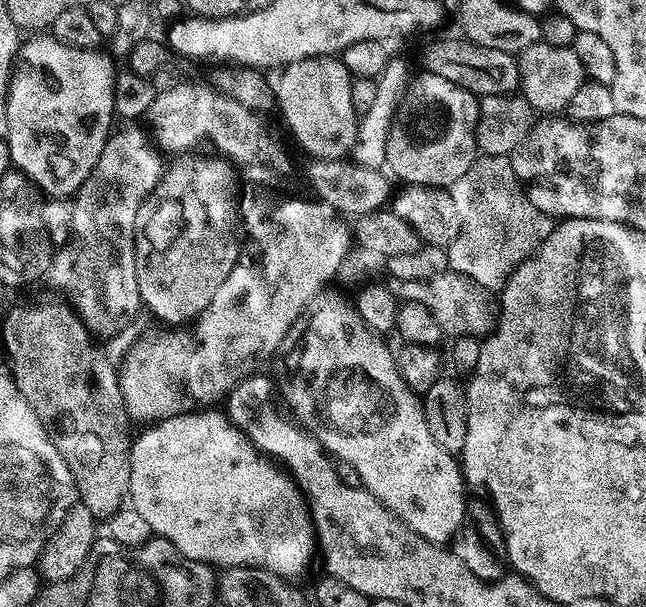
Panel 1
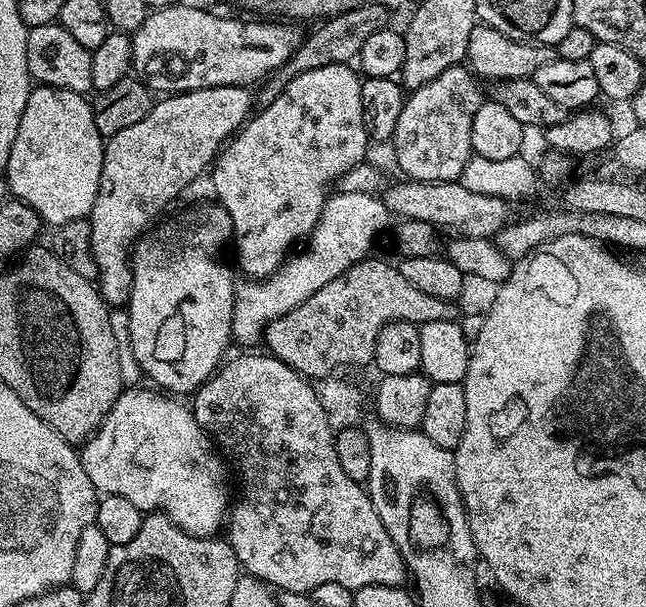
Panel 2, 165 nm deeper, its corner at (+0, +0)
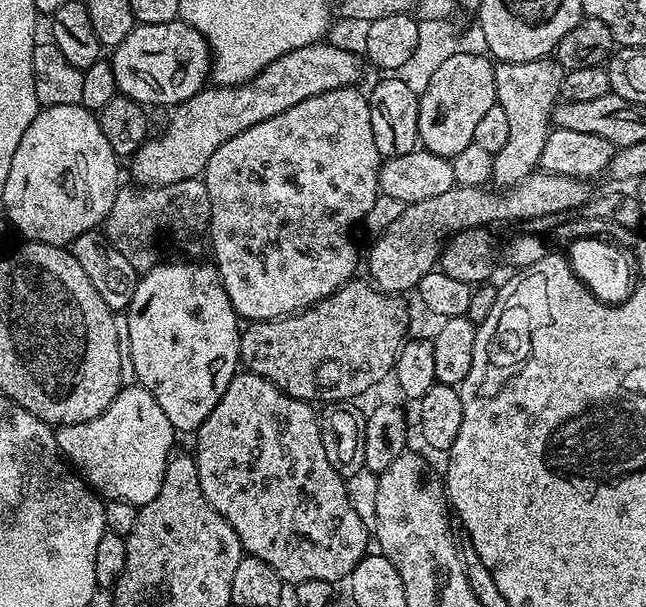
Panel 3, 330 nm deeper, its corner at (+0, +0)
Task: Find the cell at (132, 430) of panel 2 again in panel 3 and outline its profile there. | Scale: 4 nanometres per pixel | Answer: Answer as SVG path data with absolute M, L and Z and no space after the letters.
M124 386L114 402L98 418L86 422L65 424L55 429L59 453L82 477L83 481L104 500L125 500L134 505L145 504L154 498L158 485L164 481L164 471L173 455L172 443L178 437L177 429L172 427L170 418L162 414L162 406L145 388Z

